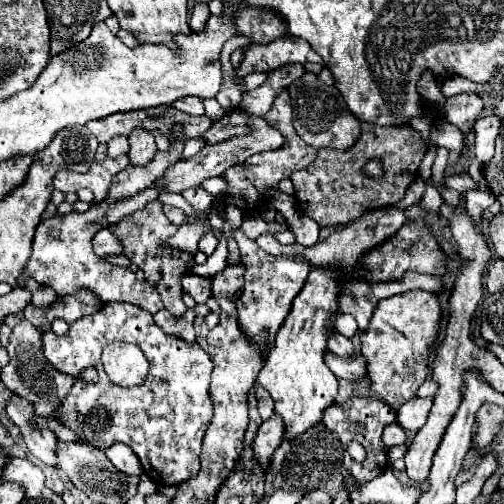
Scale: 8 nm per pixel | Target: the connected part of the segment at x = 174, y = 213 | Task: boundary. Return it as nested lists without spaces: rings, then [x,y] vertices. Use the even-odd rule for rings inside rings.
[[[164,204],[162,210],[164,210],[164,214],[168,216],[168,220],[170,220],[174,226],[182,226],[182,224],[184,224],[184,212],[182,212],[180,208],[174,208],[174,206]]]

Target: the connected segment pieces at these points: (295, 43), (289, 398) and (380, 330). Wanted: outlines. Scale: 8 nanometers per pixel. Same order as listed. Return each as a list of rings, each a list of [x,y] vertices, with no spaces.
[[[282,36],[268,46],[248,46],[244,60],[236,68],[236,76],[246,76],[250,72],[272,72],[274,68],[290,62],[322,64],[320,56],[316,56],[310,44],[304,44],[304,40],[288,40],[286,36]]]
[[[324,268],[310,270],[302,292],[292,304],[292,312],[288,314],[284,328],[280,328],[276,334],[276,344],[272,346],[272,352],[258,374],[258,384],[270,392],[274,412],[284,420],[284,440],[294,440],[308,428],[316,426],[322,420],[324,410],[334,404],[338,394],[338,380],[322,360],[326,348],[324,328],[334,328],[330,318],[338,310],[336,298],[340,286],[336,276],[336,272]]]
[[[412,290],[408,294],[380,300],[368,328],[362,332],[360,342],[368,370],[366,378],[376,396],[382,398],[392,410],[398,410],[404,402],[414,398],[418,386],[426,380],[430,372],[428,356],[438,334],[438,320],[440,320],[440,304],[436,294],[424,290]]]

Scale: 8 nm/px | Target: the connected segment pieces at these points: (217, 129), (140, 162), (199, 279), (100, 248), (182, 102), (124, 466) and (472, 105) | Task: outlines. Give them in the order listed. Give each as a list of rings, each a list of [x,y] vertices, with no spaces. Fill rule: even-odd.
[[[230,110],[220,120],[216,120],[216,124],[212,124],[212,128],[204,134],[204,138],[208,144],[218,144],[244,132],[250,132],[250,128],[246,126],[246,116],[236,110]]]
[[[132,132],[132,136],[128,138],[130,142],[130,152],[128,152],[128,160],[134,166],[144,166],[150,164],[152,158],[158,152],[158,146],[154,142],[154,136],[150,132]]]
[[[188,272],[180,278],[180,284],[182,284],[182,290],[196,300],[196,304],[206,304],[206,300],[212,296],[210,278],[206,278],[206,276]]]
[[[102,228],[100,232],[96,232],[96,236],[92,238],[92,244],[94,244],[94,252],[98,256],[120,252],[120,244],[116,244],[116,238],[112,236],[112,232],[108,232],[108,228]]]
[[[198,96],[180,98],[180,100],[176,100],[172,106],[178,108],[178,110],[184,110],[186,114],[204,114],[204,100],[198,98]]]
[[[114,444],[108,450],[104,450],[104,454],[108,456],[108,460],[124,474],[134,474],[140,476],[142,474],[142,464],[138,460],[138,456],[132,452],[130,446],[124,444]]]
[[[458,94],[448,98],[444,104],[446,120],[460,128],[464,140],[468,140],[468,134],[472,132],[472,124],[478,120],[482,110],[484,110],[484,104],[476,94]]]

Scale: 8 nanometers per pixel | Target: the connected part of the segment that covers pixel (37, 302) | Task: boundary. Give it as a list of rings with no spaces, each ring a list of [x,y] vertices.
[[[42,288],[38,292],[32,292],[32,304],[34,306],[52,306],[56,302],[56,292],[52,288]]]

